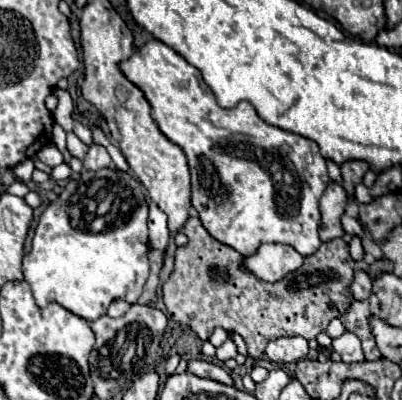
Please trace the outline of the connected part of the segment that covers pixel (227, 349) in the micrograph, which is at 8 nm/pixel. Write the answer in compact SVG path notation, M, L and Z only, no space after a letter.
M227 339L219 349L217 349L217 359L219 361L225 361L225 359L229 359L229 357L235 357L237 355L237 347L235 347L235 343L231 341L231 339Z

